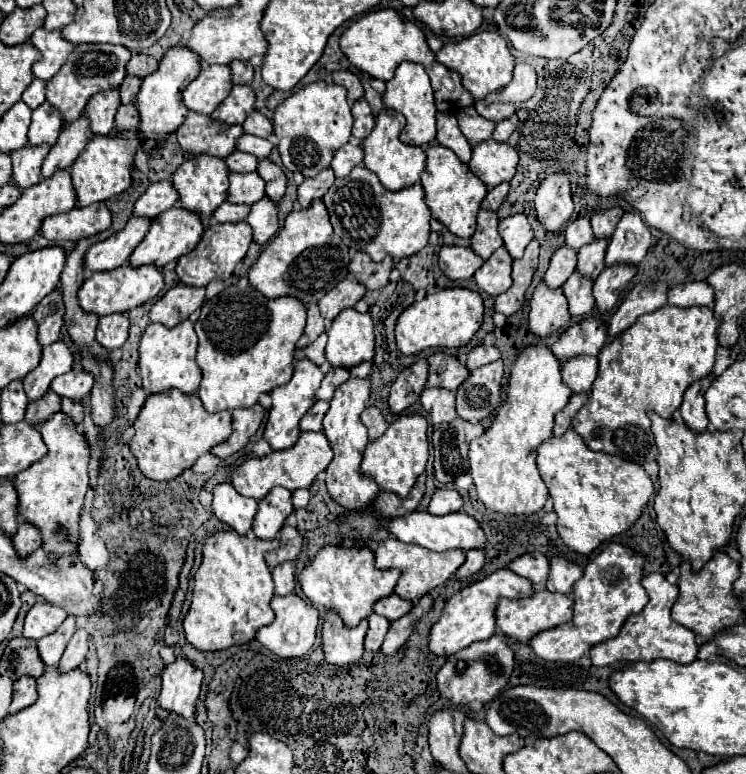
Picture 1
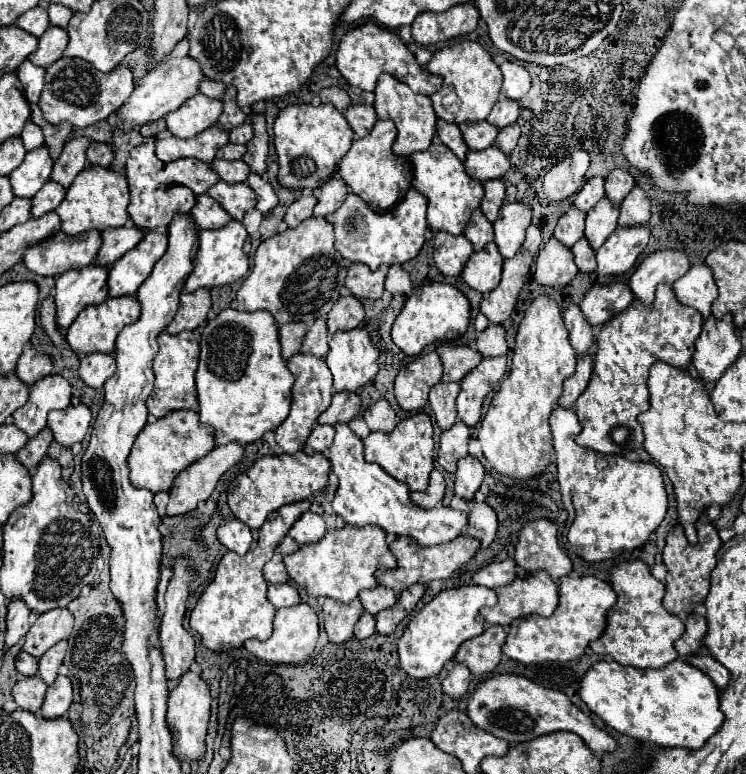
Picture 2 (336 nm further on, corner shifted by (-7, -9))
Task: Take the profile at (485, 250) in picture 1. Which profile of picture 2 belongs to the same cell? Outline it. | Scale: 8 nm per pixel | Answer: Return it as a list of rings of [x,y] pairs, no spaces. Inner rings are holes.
[[[477,209],[477,211],[473,213],[473,217],[471,217],[471,221],[469,221],[469,225],[467,225],[467,229],[465,229],[463,235],[473,243],[475,251],[481,251],[487,243],[493,241],[493,225],[491,225],[491,221],[483,215],[483,211]]]

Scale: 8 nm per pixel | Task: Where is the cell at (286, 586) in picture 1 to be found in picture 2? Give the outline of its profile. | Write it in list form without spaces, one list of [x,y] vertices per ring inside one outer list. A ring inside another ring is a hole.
[[[283,583],[283,585],[269,585],[269,593],[267,593],[269,601],[275,605],[275,609],[279,607],[291,607],[299,603],[299,593],[293,585]]]

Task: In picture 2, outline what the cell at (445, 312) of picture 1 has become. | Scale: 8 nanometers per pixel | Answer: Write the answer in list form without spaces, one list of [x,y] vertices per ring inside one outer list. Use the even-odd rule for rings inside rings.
[[[429,283],[425,287],[413,289],[409,299],[405,301],[399,317],[393,323],[393,343],[411,357],[417,357],[425,347],[439,341],[455,341],[459,339],[471,321],[471,305],[469,299],[453,285],[447,283]]]

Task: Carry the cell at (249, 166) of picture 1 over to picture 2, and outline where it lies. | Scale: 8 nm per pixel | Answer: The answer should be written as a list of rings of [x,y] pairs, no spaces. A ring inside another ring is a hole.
[[[215,159],[213,169],[219,173],[219,177],[227,183],[243,183],[247,181],[251,169],[245,161],[225,161],[225,159]]]

